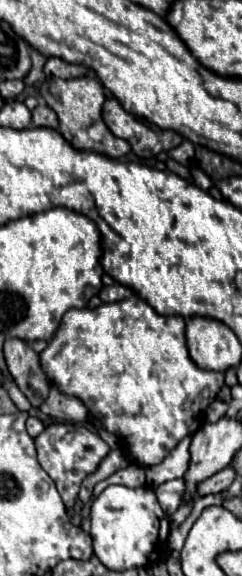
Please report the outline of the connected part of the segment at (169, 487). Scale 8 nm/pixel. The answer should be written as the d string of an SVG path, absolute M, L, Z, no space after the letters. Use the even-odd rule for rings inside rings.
M172 479L172 481L166 481L166 483L158 485L154 491L156 491L156 497L158 497L164 513L172 515L180 507L180 503L182 503L184 481L182 479Z

